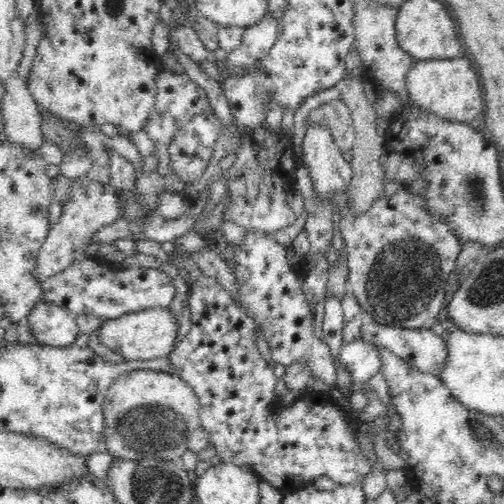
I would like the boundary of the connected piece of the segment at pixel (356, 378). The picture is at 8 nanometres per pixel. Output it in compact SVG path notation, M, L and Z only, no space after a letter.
M359 339L341 347L338 366L350 373L353 382L359 385L367 383L381 370L382 361L376 347Z

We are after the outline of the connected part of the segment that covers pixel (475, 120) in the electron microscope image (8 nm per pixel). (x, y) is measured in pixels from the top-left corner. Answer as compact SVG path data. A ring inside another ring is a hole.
M448 58L446 60L414 61L406 74L405 85L408 98L422 110L437 114L442 118L461 123L479 124L484 110L482 92L477 70L466 58Z

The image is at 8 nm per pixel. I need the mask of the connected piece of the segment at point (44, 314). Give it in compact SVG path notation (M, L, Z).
M45 301L38 302L38 306L34 306L34 310L28 314L27 323L38 343L43 343L54 348L62 348L75 344L78 334L81 334L74 315L69 313L66 308L48 304Z

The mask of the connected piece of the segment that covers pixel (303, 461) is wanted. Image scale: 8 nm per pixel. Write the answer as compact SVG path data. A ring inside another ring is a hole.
M172 251L170 264L190 287L188 310L192 326L186 337L177 342L169 359L174 365L175 374L194 389L201 407L201 427L210 433L210 445L216 449L220 460L242 468L249 466L260 480L280 490L282 496L288 491L312 484L319 476L328 476L336 486L364 481L370 472L370 460L360 449L358 425L362 422L355 413L347 413L340 406L335 406L329 395L321 391L308 391L300 400L286 407L277 404L274 400L276 375L273 363L262 358L255 344L256 323L253 318L236 306L230 294L216 282L216 278L211 280L204 275L189 254Z

